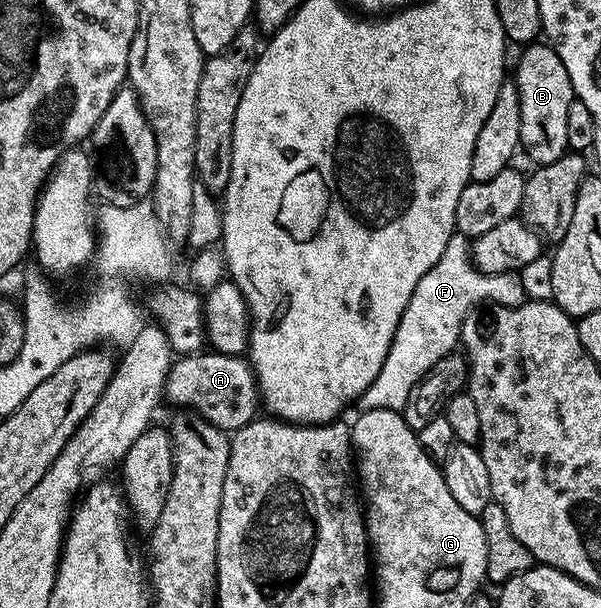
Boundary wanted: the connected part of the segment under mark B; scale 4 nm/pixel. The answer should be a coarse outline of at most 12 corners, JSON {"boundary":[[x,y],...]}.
{"boundary":[[545,41],[521,48],[512,79],[520,147],[543,167],[568,151],[574,100]]}

